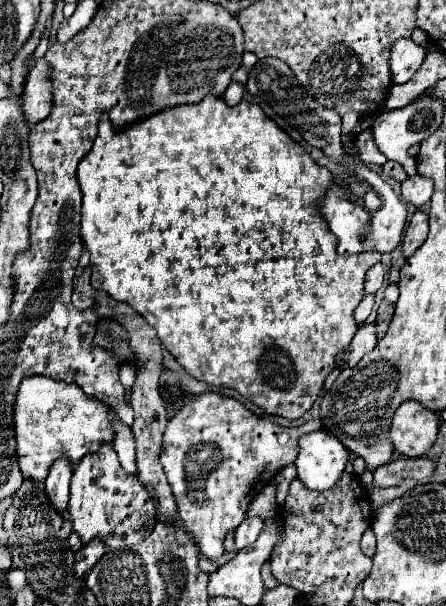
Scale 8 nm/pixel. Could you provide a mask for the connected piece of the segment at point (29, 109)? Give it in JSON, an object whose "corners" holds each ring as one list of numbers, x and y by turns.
{"corners":[[43,58,37,60,33,66,27,82,25,82,25,116,35,126,47,114,51,114,51,100,53,100,53,90,51,90,51,66,43,62]]}

